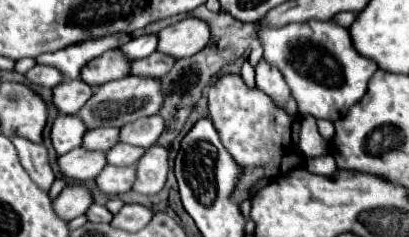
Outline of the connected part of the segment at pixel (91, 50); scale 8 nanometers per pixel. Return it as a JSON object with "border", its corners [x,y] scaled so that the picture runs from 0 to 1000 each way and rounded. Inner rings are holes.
{"border":[[[291,139],[291,148],[262,148],[252,165],[222,165],[193,190],[174,190],[159,207],[144,207],[125,232],[95,232],[95,249],[86,249],[95,274],[125,274],[139,283],[139,300],[154,300],[159,333],[188,333],[198,283],[252,232],[267,207],[286,207],[291,190],[311,181],[320,165],[315,139]]]}

